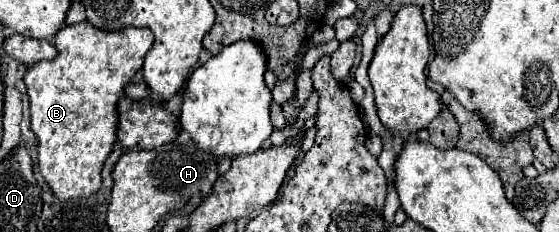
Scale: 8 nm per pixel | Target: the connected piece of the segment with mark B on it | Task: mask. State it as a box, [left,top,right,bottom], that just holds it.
[25,21,153,201]

